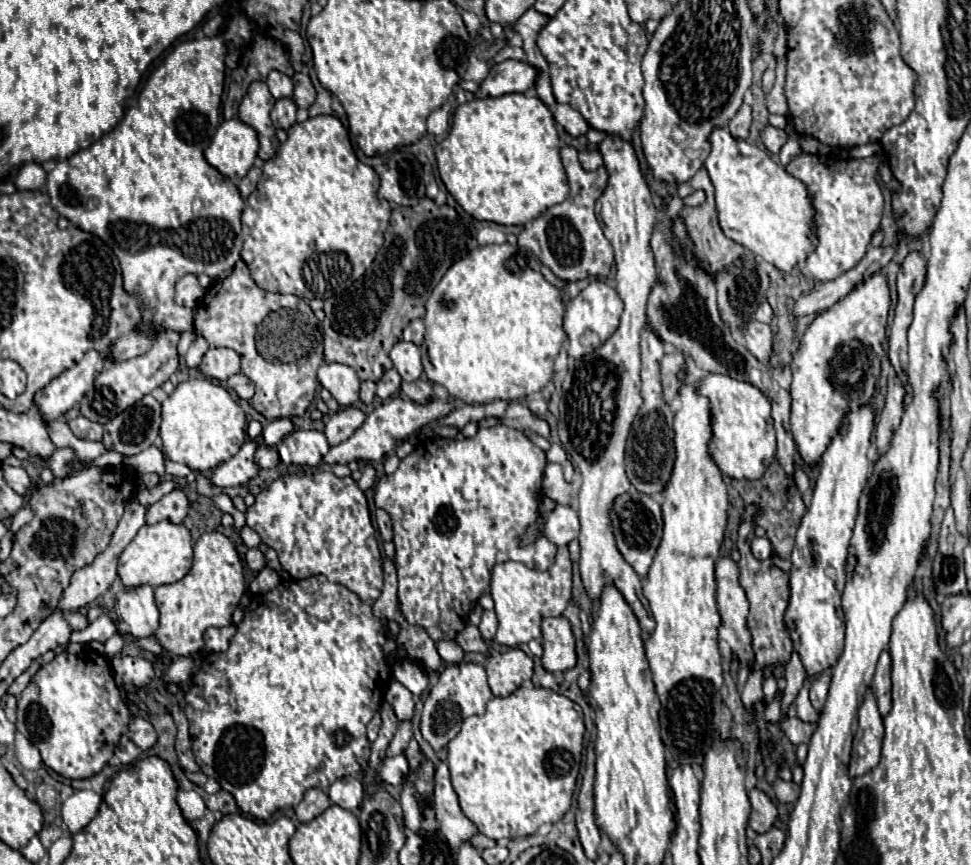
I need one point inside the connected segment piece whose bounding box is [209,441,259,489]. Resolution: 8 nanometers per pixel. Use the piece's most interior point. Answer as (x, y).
(240, 468)

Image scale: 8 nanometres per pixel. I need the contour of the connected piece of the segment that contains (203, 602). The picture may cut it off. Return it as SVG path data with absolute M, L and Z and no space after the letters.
M219 531L203 533L193 547L193 567L177 583L155 587L155 603L161 619L157 641L163 649L175 655L191 655L203 647L203 633L207 627L227 627L231 615L245 591L245 577L241 559L233 543Z

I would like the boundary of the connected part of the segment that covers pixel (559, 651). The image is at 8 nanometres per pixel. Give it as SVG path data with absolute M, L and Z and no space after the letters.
M549 617L541 625L543 633L543 667L551 673L573 669L577 663L575 657L575 639L571 625L565 617Z

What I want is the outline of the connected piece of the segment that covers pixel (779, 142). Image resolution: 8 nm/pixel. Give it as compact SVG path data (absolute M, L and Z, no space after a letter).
M767 125L763 131L761 131L761 141L763 145L767 147L767 151L771 153L779 153L779 149L785 145L787 141L787 133L783 129L777 129L773 125Z

